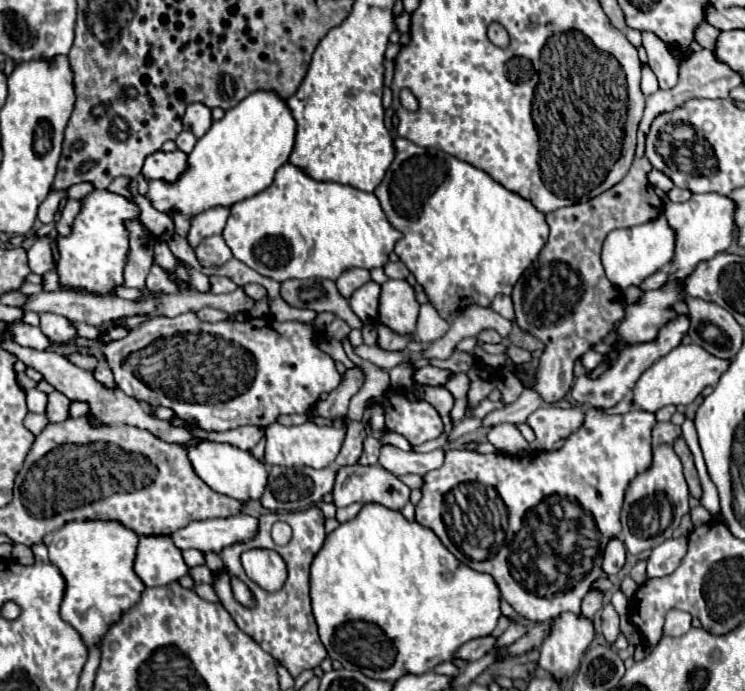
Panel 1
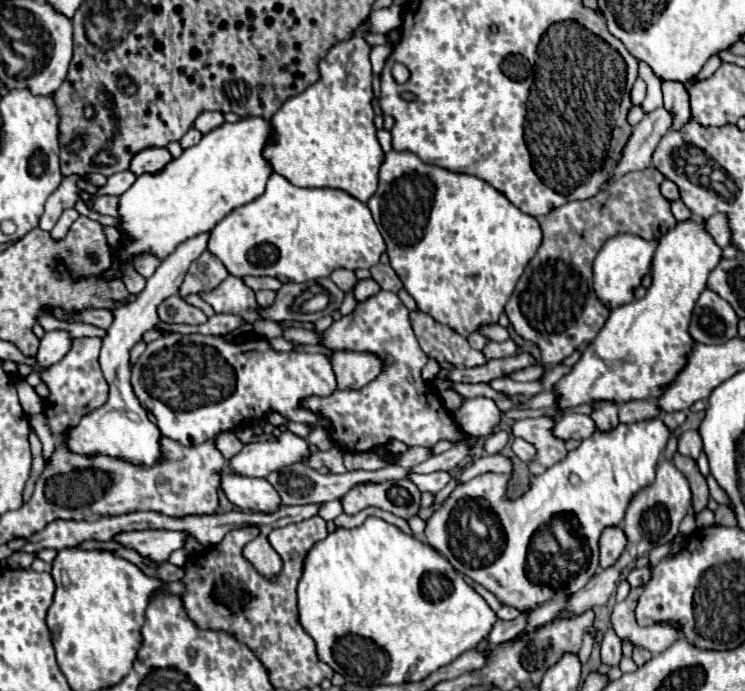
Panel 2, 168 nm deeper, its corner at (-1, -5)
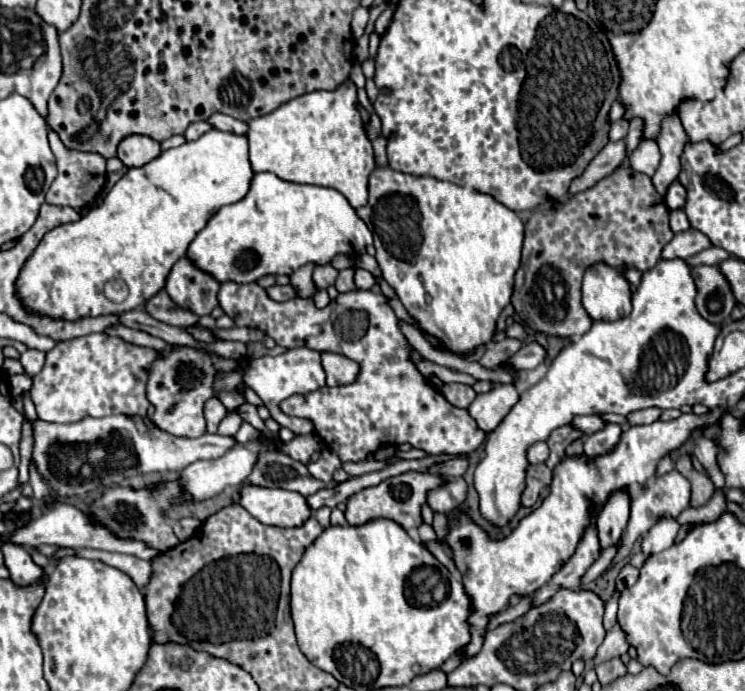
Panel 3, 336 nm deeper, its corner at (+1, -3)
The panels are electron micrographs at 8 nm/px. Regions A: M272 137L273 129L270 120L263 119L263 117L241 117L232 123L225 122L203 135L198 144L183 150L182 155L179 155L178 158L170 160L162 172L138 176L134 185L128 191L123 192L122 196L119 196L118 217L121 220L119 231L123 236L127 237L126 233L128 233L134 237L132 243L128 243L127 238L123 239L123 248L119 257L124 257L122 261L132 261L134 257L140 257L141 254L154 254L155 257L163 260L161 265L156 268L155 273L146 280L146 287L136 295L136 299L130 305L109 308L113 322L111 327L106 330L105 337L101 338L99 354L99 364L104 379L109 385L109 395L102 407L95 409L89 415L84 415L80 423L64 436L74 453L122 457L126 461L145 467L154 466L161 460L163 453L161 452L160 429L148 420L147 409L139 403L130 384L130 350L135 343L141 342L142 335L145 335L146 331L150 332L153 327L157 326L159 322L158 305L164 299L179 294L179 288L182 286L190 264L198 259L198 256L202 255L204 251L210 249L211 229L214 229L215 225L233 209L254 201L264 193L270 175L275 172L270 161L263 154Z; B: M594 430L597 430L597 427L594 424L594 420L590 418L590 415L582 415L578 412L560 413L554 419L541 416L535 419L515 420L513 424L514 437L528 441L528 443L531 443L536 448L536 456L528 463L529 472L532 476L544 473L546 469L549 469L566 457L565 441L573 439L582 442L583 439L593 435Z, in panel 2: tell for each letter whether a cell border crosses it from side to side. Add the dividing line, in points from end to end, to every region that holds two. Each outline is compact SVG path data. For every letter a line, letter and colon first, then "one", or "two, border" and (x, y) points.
A: two, border (210, 232), (204, 231), (187, 238), (163, 260)
B: two, border (554, 419), (551, 431), (564, 442)

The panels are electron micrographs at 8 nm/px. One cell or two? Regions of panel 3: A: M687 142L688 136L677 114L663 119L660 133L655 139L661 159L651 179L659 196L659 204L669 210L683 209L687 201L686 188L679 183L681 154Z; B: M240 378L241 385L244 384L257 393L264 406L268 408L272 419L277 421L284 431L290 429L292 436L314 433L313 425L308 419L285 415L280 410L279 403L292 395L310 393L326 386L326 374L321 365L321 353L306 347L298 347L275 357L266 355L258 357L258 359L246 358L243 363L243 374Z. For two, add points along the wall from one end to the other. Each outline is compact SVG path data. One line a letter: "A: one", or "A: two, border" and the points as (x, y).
A: two, border (678, 180), (674, 180), (668, 186), (664, 194), (665, 204)
B: one

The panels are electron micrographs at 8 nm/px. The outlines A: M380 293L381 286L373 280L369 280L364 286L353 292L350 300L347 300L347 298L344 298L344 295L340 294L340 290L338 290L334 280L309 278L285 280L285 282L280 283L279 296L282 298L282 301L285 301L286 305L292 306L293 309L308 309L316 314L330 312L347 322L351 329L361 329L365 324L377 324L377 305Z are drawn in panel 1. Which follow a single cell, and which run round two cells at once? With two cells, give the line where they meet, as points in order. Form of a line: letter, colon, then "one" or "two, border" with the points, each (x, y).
A: two, border (350, 300), (349, 304), (352, 311), (363, 324)

